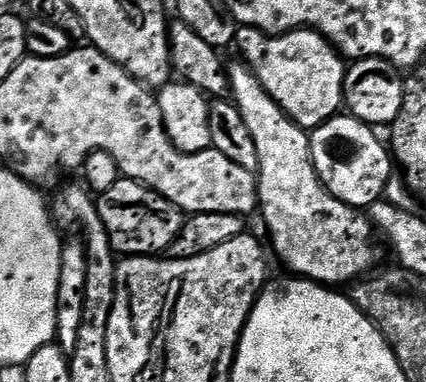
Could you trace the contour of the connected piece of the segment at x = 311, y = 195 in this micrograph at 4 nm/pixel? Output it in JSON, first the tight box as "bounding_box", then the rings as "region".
{"bounding_box":[227,60,379,288],"region":[[[237,60],[234,66],[232,63],[228,67],[227,73],[231,101],[236,106],[239,116],[243,116],[243,124],[247,124],[247,132],[251,132],[251,140],[255,140],[255,152],[259,156],[259,165],[255,171],[257,200],[259,215],[261,214],[266,228],[269,229],[268,245],[271,250],[273,245],[278,260],[289,269],[286,271],[308,278],[311,282],[320,282],[321,285],[330,288],[340,287],[340,282],[356,283],[362,276],[368,275],[377,262],[379,238],[373,223],[358,207],[343,204],[343,200],[335,197],[322,184],[311,160],[309,134],[301,126],[296,126],[285,115],[283,108],[279,108],[279,104],[275,104],[275,100],[271,98],[267,88],[259,84],[251,68],[245,65],[244,61]]]}

